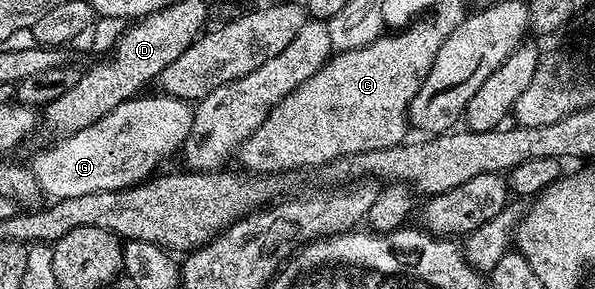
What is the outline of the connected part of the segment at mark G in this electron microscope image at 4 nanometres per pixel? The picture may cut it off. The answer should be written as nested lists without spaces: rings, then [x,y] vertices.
[[[157,94],[124,101],[112,113],[100,117],[100,121],[92,121],[86,129],[59,138],[55,147],[40,152],[32,162],[32,170],[43,196],[67,199],[84,197],[84,193],[137,187],[151,178],[169,155],[181,152],[192,129],[194,107],[185,99]]]

